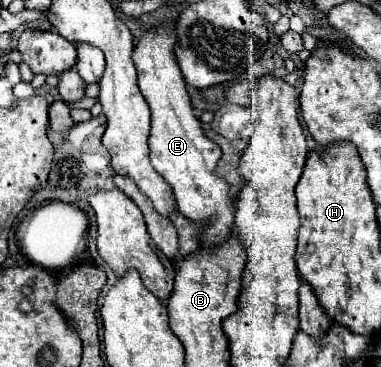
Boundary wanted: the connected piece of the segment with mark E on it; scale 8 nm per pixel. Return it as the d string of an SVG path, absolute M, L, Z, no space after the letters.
M163 24L157 30L147 32L133 50L139 88L151 108L151 162L155 172L159 172L173 188L177 208L183 212L183 216L197 222L207 222L201 232L201 242L215 246L221 244L233 228L235 202L229 196L229 184L215 176L221 148L205 136L201 122L193 114L189 94L185 90L185 80L173 54L173 44L175 28L173 24Z

